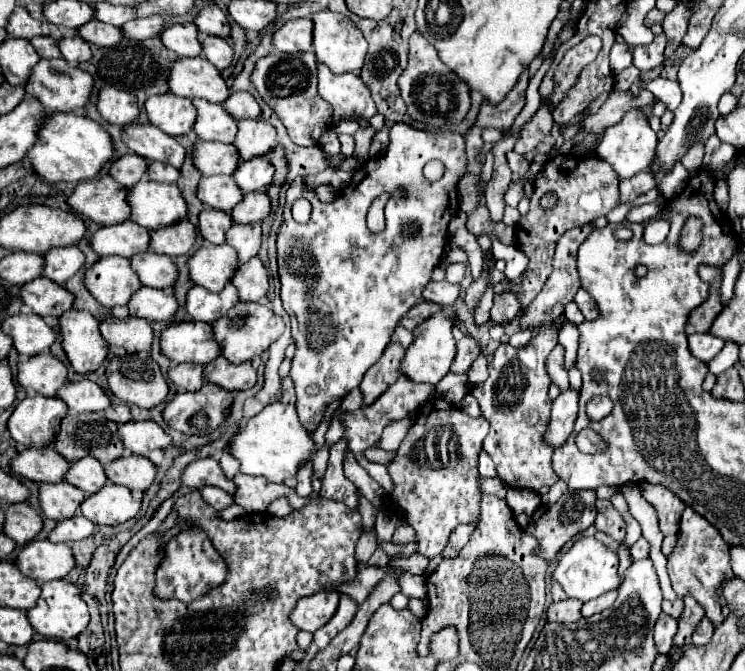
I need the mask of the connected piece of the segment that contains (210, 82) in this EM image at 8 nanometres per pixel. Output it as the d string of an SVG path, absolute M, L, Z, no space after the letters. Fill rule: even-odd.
M180 57L170 63L170 93L180 97L202 97L210 103L222 103L230 91L220 71L204 57Z

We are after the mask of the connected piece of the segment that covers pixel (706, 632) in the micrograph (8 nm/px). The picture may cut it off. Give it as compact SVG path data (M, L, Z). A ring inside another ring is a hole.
M704 617L704 619L698 623L698 627L696 627L694 635L692 635L692 643L698 645L698 647L700 647L700 645L706 645L706 643L710 641L712 633L714 633L714 627L712 627L712 623Z

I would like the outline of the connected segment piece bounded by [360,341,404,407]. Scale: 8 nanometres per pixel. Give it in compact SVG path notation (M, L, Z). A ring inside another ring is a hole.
M390 341L390 345L386 345L386 351L382 353L382 359L378 359L378 363L374 363L374 367L370 367L370 371L366 371L360 389L364 393L364 407L368 403L374 403L374 399L378 399L378 395L382 395L388 385L392 385L400 373L400 361L404 357L404 347L398 341Z

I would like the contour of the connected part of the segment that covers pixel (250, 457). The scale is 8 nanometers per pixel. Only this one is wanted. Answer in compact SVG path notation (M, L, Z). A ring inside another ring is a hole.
M280 401L264 407L256 417L252 417L244 429L234 433L228 443L230 455L240 461L240 471L248 475L262 475L268 481L282 483L286 477L294 477L300 463L312 459L316 447L312 435L300 425L296 407L292 403L284 405Z

